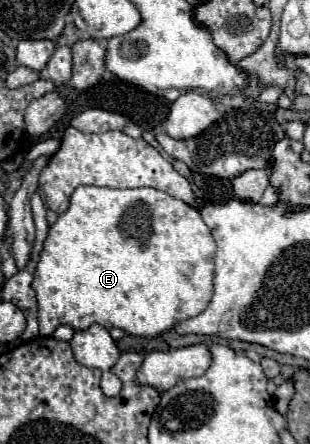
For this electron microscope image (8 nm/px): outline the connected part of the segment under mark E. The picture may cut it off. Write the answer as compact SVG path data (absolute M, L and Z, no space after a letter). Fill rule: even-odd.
M79 186L73 196L69 208L59 214L57 222L49 226L47 238L43 242L43 250L39 252L39 262L33 274L33 290L39 306L39 334L51 336L53 330L61 324L71 326L73 330L87 330L91 324L101 324L107 330L121 328L127 334L133 336L157 336L159 332L165 332L173 328L177 322L183 322L187 318L197 316L201 310L205 310L211 294L213 294L213 258L215 258L215 240L211 236L211 230L205 226L205 222L199 216L197 208L191 208L189 204L169 196L167 192L155 190L155 188L127 188L127 190L113 190L113 188L99 188L99 186Z

